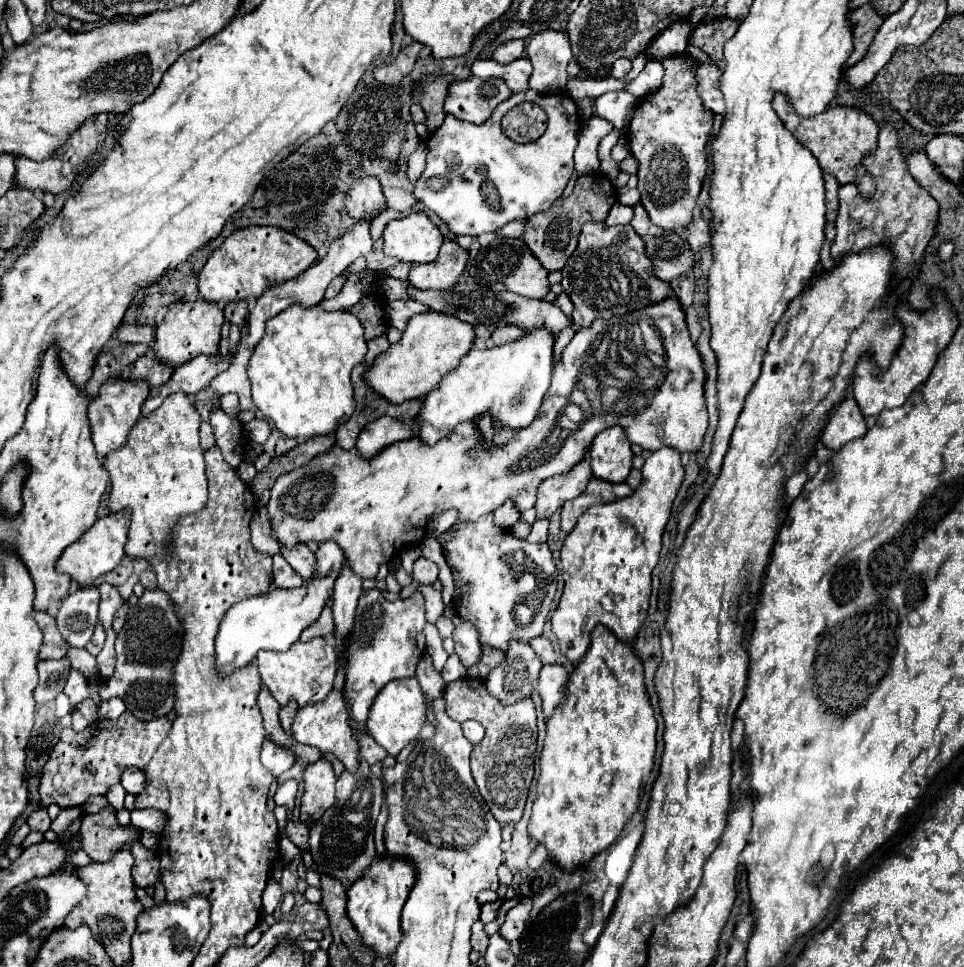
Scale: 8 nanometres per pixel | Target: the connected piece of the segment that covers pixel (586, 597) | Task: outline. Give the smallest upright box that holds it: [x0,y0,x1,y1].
[552,448,684,666]

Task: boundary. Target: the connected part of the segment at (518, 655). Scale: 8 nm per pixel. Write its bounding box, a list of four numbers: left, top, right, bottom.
[486,644,542,706]

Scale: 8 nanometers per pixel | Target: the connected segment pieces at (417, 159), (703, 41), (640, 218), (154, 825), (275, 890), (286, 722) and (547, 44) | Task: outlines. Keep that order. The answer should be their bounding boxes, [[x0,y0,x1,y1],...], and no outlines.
[[408,144,428,182],[690,18,736,60],[630,204,664,236],[132,808,166,834],[262,882,282,914],[280,704,298,734],[526,30,572,94]]

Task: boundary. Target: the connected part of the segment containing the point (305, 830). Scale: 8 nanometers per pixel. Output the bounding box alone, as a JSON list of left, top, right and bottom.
[286,814,310,850]

